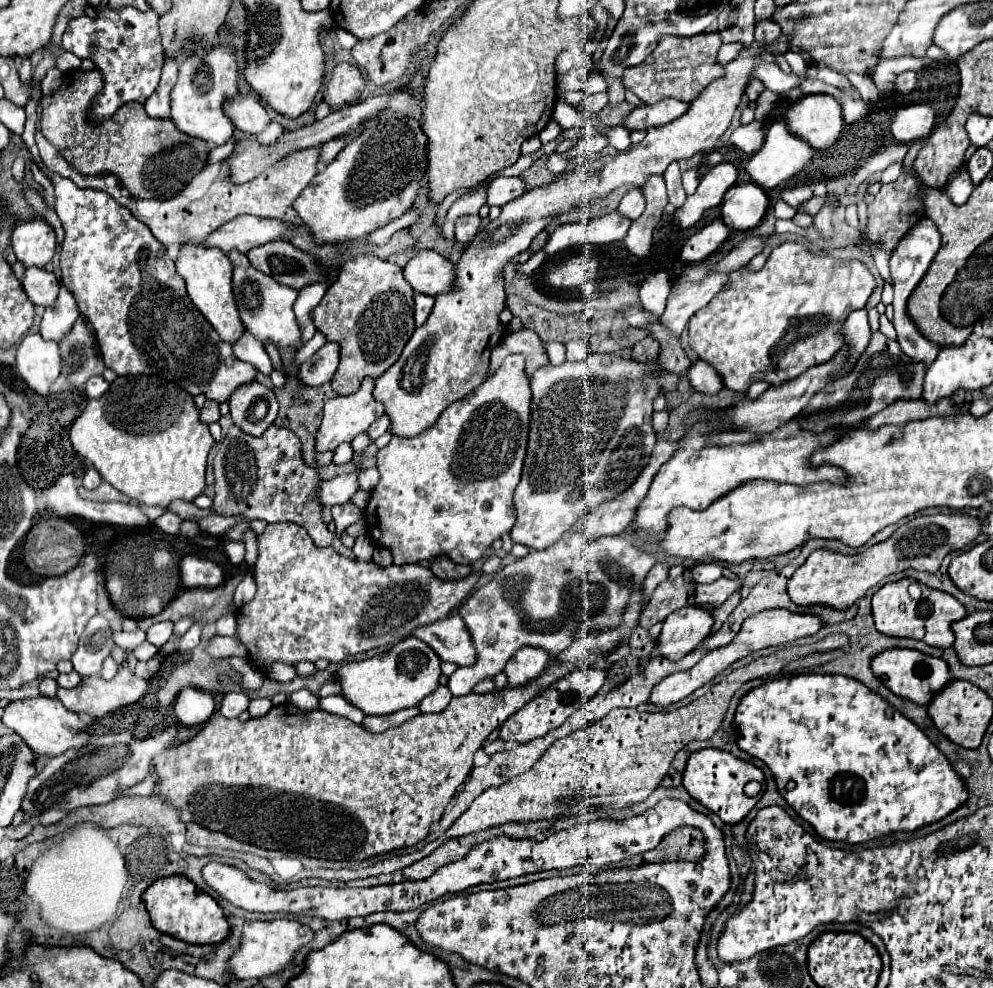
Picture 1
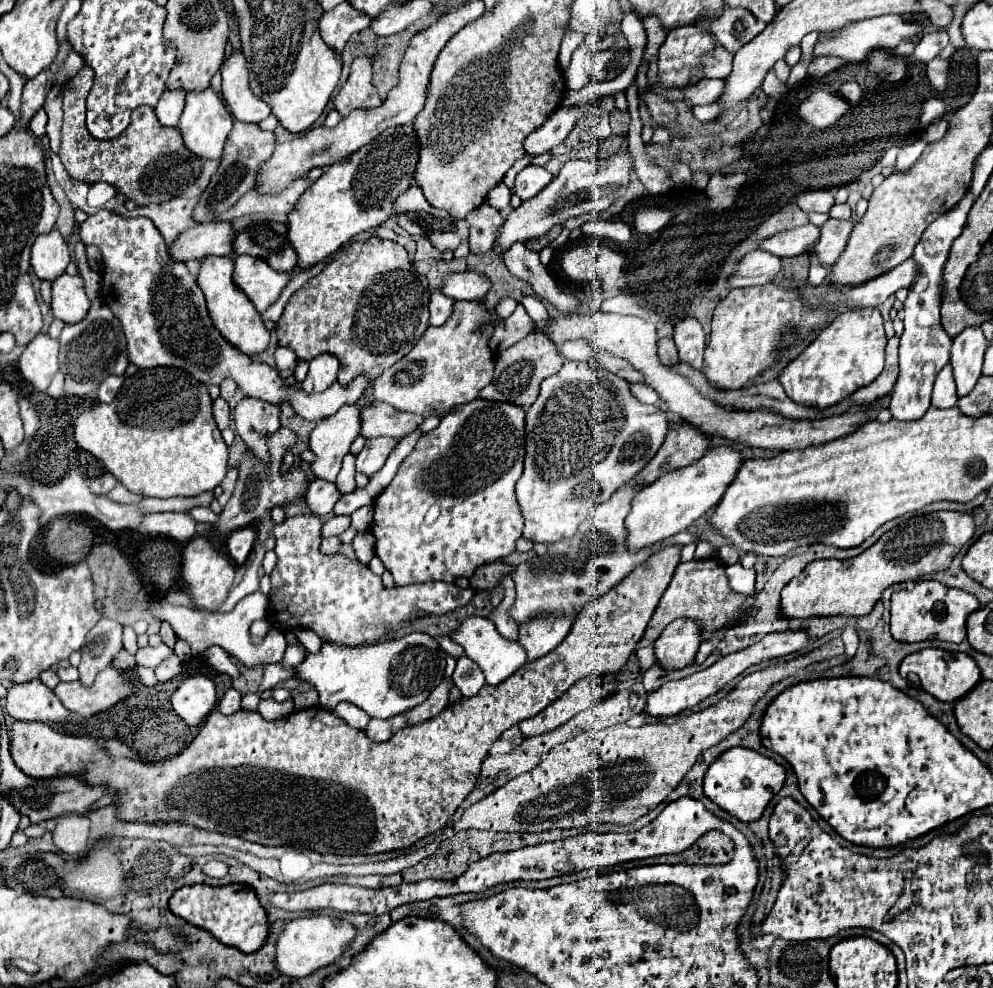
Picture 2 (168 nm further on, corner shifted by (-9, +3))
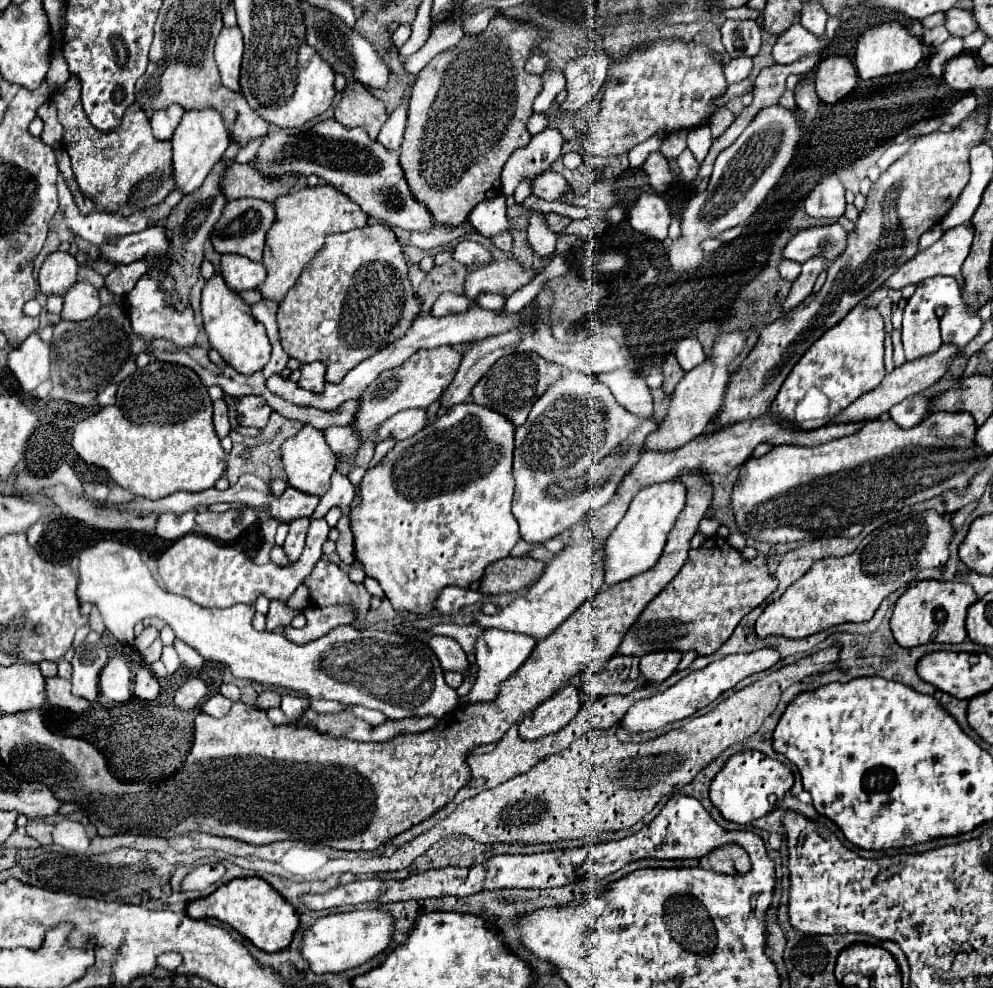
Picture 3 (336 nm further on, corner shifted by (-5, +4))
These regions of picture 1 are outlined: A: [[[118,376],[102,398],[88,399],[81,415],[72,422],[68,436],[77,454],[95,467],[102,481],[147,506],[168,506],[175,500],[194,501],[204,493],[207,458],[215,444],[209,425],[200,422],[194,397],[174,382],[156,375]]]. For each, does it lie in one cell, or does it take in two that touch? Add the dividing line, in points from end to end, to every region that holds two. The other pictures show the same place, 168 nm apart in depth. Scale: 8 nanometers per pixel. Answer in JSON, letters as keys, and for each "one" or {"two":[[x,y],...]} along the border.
{"A":"one"}

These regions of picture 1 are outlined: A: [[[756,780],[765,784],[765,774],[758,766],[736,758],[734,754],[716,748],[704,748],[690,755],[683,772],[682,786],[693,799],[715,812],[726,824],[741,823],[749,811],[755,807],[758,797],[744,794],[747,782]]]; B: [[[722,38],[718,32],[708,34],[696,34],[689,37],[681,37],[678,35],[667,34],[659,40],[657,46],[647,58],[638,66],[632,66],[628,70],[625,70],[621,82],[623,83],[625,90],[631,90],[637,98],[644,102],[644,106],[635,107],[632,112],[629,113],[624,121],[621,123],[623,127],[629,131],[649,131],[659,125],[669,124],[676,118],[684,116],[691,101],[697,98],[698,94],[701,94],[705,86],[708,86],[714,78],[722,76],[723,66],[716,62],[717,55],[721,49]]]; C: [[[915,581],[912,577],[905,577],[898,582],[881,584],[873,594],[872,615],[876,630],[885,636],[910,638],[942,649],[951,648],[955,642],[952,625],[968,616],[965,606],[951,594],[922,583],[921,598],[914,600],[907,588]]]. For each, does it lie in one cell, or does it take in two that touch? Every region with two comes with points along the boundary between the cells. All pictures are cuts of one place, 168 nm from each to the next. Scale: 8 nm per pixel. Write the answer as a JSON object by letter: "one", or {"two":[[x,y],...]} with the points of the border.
{"A":"one","B":{"two":[[690,102],[675,97],[663,97],[654,103],[645,105]]},"C":"one"}

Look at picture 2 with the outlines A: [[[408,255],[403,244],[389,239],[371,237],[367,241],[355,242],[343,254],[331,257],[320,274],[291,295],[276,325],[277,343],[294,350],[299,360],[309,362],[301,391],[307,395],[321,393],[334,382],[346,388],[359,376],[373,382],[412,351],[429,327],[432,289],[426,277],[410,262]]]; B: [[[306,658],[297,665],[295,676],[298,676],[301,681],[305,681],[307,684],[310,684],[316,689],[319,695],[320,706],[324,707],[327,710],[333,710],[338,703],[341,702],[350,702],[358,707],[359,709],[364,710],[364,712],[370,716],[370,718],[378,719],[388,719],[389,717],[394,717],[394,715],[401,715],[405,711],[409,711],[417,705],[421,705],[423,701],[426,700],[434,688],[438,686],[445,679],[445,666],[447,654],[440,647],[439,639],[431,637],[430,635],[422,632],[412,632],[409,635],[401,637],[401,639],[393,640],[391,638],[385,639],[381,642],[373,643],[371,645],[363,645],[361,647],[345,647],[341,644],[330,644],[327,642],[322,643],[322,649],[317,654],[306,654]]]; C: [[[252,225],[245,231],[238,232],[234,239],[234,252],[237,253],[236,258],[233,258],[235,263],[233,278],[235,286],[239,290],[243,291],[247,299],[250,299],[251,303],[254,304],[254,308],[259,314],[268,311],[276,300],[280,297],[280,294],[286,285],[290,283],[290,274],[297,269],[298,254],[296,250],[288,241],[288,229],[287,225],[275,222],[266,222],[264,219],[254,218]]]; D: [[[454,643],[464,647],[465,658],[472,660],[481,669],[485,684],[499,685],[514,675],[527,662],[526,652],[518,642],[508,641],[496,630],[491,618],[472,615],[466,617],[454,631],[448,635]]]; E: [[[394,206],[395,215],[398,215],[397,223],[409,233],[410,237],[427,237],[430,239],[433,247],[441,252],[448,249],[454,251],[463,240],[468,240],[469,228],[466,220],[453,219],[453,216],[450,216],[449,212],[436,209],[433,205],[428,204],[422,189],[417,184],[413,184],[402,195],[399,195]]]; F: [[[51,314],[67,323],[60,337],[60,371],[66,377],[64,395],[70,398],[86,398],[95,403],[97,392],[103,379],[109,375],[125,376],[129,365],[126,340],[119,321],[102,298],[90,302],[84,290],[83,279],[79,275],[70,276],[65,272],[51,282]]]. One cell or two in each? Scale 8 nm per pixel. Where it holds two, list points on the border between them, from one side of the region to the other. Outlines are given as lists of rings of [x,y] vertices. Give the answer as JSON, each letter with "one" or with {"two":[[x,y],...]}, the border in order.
{"A":{"two":[[308,361],[322,352],[332,353],[339,361],[336,375],[337,381]]},"B":"one","C":{"two":[[237,254],[245,253],[261,258],[275,270],[289,274]]},"D":"one","E":"one","F":{"two":[[91,302],[80,320],[67,324]]}}

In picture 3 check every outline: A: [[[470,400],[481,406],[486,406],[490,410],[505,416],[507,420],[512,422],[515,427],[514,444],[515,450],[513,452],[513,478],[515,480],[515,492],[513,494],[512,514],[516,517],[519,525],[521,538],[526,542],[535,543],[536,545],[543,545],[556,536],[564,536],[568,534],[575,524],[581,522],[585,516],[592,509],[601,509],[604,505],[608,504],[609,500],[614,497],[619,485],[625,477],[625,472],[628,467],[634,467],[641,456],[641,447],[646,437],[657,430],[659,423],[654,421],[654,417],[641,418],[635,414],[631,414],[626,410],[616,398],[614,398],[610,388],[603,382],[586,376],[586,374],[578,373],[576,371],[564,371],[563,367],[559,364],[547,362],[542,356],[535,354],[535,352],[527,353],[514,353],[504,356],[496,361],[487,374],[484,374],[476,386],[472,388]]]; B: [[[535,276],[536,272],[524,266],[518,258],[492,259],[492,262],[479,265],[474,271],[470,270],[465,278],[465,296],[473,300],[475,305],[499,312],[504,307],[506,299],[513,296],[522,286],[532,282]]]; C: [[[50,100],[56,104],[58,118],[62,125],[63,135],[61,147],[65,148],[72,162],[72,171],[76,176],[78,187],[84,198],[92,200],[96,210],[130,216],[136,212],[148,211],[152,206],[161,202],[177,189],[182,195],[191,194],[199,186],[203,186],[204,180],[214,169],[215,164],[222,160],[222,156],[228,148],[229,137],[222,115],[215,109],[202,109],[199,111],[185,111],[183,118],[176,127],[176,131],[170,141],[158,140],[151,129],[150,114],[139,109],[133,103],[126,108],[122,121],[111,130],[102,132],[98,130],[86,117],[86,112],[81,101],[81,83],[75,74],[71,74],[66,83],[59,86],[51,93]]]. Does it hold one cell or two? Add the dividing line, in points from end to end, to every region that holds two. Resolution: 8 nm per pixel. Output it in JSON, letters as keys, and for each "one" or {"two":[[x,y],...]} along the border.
{"A":{"two":[[564,371],[531,406],[525,420],[515,428]]},"B":{"two":[[506,298],[498,293],[482,292],[474,300]]},"C":{"two":[[170,141],[171,177],[175,188]]}}

